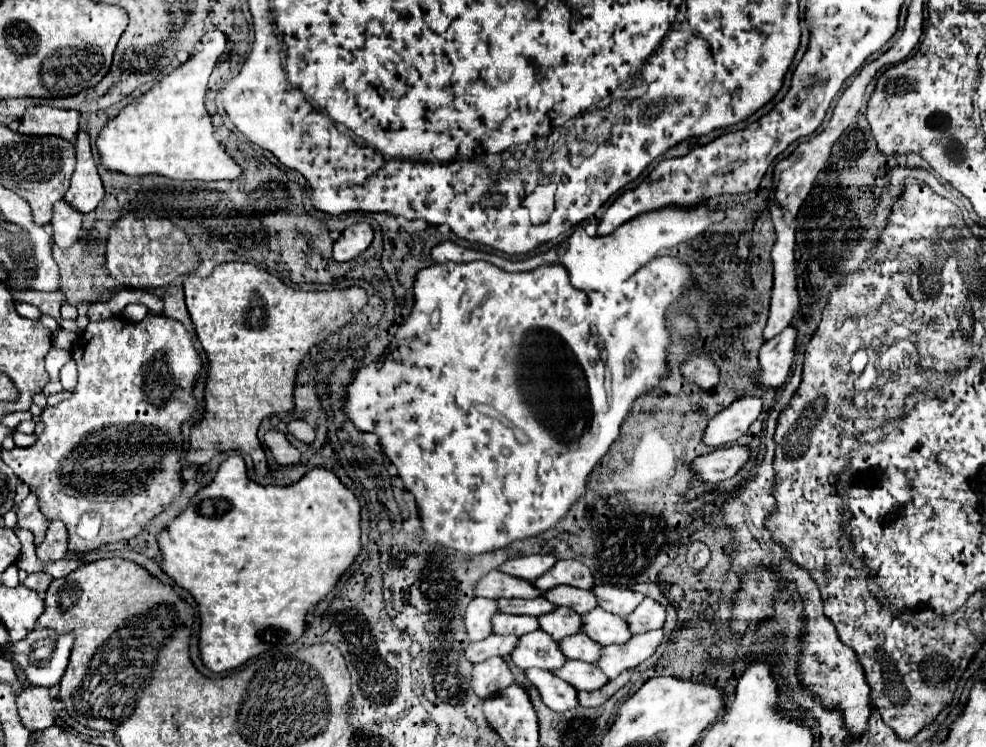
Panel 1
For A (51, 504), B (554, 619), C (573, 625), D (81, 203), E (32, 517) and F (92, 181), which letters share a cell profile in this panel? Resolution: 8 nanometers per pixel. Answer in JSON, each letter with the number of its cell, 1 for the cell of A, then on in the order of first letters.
{"A":1,"B":2,"C":2,"D":3,"E":4,"F":3}

